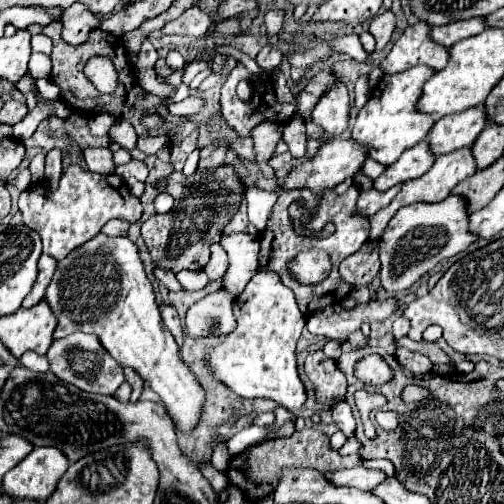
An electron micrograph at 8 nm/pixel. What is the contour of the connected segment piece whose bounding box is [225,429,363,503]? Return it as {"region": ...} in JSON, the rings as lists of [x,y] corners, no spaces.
{"region":[[[305,429],[305,431],[295,431],[289,441],[261,441],[249,449],[245,449],[243,453],[239,455],[233,455],[229,465],[227,465],[227,479],[233,487],[237,487],[245,499],[249,503],[257,503],[257,501],[263,501],[265,497],[273,495],[277,485],[279,485],[279,479],[281,479],[281,473],[283,469],[317,469],[321,473],[333,473],[333,471],[339,471],[339,469],[349,469],[349,467],[357,467],[361,465],[361,457],[359,455],[347,455],[347,457],[341,457],[337,451],[333,451],[329,447],[329,437],[325,437],[321,431],[315,431],[315,429]]]}

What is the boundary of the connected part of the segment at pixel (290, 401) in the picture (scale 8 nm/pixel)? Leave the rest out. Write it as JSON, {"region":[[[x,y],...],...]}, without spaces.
{"region":[[[259,271],[235,299],[233,311],[237,319],[235,331],[207,355],[215,377],[241,397],[265,397],[283,405],[289,413],[299,411],[307,395],[297,375],[295,345],[307,319],[303,319],[305,315],[299,311],[291,289],[281,283],[277,273]]]}

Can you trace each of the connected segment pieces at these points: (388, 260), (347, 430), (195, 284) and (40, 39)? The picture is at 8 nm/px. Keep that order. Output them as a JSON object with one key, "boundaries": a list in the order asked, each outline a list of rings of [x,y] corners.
{"boundaries":[[[[449,195],[441,203],[411,203],[401,207],[387,223],[381,241],[381,285],[391,291],[403,291],[411,287],[421,275],[431,271],[439,261],[449,259],[465,251],[473,241],[475,233],[469,231],[469,201],[461,195]]],[[[339,401],[339,405],[335,405],[331,409],[331,413],[333,413],[333,419],[335,419],[337,427],[343,431],[343,435],[345,437],[353,437],[355,435],[355,419],[351,415],[349,405],[345,401]]],[[[179,271],[177,279],[179,279],[181,287],[189,289],[189,291],[203,289],[209,283],[209,277],[205,275],[205,271]]],[[[43,33],[33,35],[33,39],[31,39],[31,49],[33,49],[33,51],[39,51],[39,53],[45,53],[45,55],[51,55],[53,41],[47,39],[47,35],[43,35]]]]}

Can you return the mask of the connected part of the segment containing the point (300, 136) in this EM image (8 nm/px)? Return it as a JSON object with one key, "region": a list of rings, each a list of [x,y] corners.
{"region":[[[295,118],[290,120],[290,130],[283,131],[282,139],[287,143],[292,157],[300,158],[306,154],[306,128],[301,119]]]}

